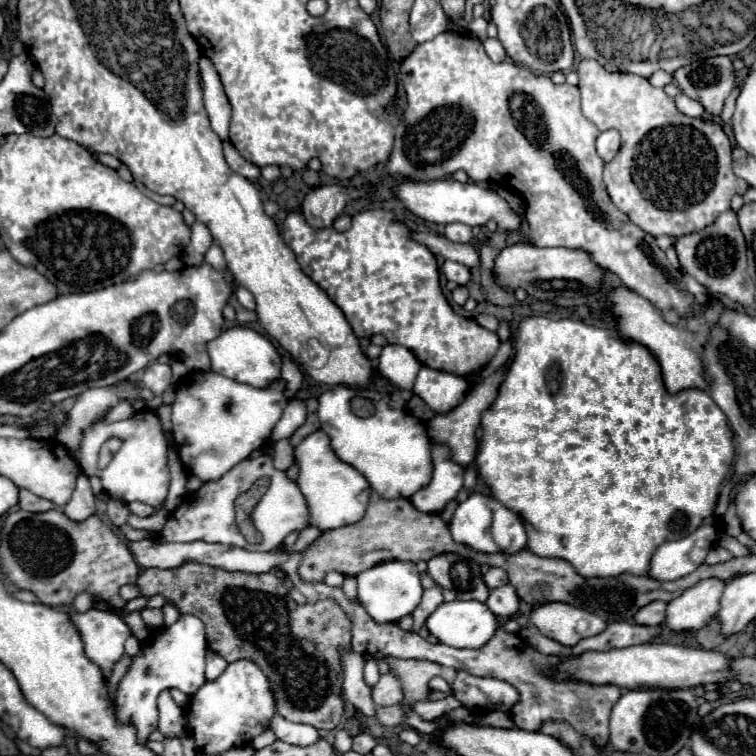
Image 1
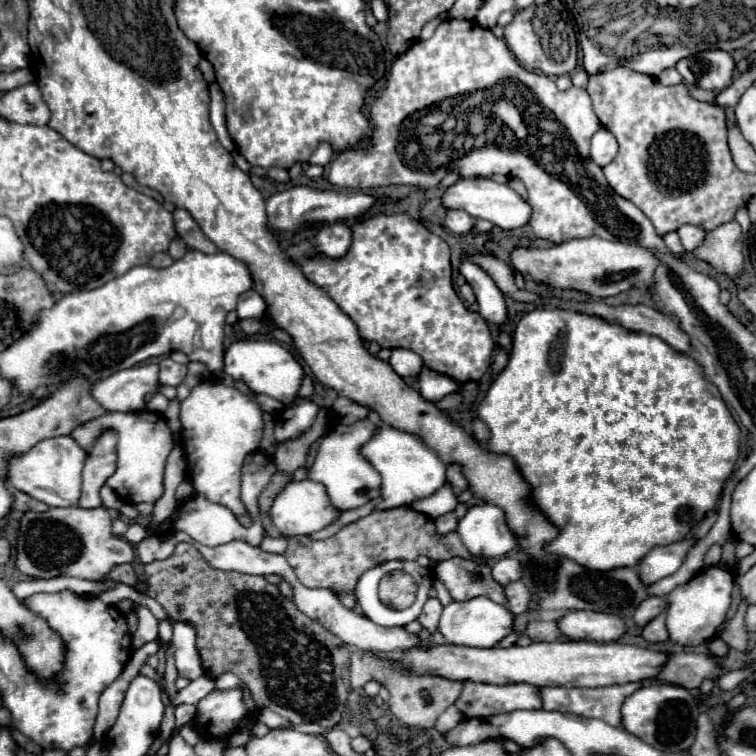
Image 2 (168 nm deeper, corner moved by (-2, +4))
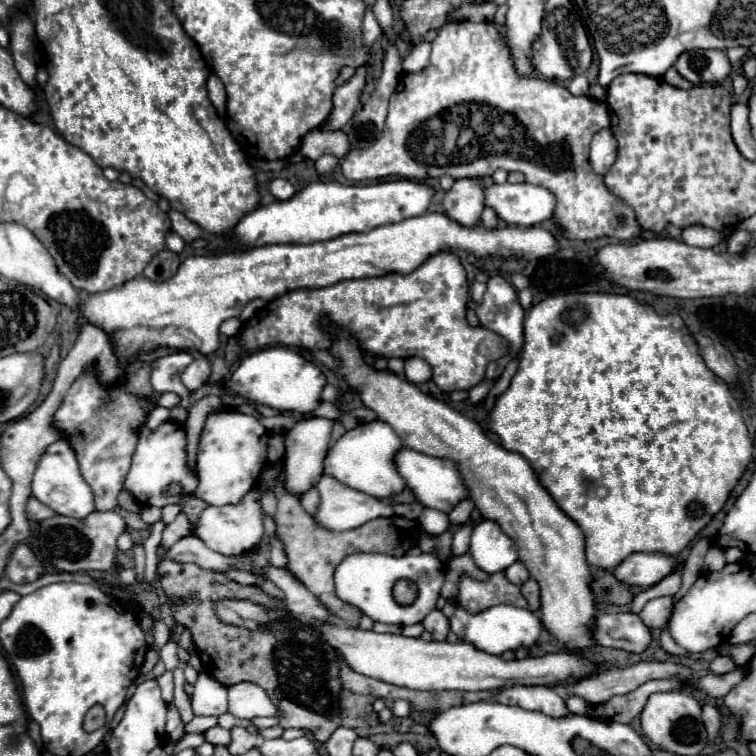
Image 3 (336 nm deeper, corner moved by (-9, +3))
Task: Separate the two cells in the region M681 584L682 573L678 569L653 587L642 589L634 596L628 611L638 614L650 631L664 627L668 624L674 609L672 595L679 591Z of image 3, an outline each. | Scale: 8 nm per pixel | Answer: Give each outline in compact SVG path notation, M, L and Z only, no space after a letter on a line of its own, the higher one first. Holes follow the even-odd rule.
M678 569L673 571L668 577L665 577L665 579L662 579L662 581L659 581L659 583L653 585L653 587L642 589L640 593L634 596L628 611L639 614L647 602L659 597L672 597L672 595L675 595L681 588L681 584L682 573Z
M659 597L647 602L638 615L641 617L643 624L651 631L668 624L673 609L674 602L672 597Z

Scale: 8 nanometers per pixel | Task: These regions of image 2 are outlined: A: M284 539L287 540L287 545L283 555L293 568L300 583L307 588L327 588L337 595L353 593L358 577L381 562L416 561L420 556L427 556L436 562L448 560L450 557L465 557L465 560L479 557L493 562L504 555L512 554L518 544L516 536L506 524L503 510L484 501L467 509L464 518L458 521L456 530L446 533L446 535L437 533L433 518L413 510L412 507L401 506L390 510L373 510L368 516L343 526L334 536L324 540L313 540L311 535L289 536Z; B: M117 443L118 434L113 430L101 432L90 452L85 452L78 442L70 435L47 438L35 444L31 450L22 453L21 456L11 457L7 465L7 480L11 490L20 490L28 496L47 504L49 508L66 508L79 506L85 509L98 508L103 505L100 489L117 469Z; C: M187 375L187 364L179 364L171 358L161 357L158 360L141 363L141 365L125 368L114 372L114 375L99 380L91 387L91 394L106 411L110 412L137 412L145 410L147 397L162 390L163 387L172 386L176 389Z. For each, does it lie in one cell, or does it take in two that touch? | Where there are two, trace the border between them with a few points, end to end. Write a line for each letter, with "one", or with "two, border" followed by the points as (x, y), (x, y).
A: two, border (455, 530), (464, 544), (473, 557)
B: two, border (87, 452), (81, 470), (82, 481), (79, 505)
C: two, border (157, 361), (158, 381), (163, 386)

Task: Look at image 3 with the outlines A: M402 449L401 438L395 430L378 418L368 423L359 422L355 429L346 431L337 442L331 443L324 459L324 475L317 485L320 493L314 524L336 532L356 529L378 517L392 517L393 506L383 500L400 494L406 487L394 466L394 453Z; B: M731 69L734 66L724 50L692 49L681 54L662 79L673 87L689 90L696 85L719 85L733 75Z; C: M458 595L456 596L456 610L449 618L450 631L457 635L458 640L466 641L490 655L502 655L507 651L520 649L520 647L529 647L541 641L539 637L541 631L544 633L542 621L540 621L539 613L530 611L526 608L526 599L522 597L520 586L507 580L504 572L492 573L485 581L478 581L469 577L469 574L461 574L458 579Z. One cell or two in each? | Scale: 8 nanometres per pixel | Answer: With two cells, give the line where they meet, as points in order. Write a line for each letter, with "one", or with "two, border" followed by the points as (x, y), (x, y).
A: two, border (324, 475), (333, 476), (342, 484), (382, 500)
B: two, border (674, 67), (684, 77), (693, 86)
C: two, border (458, 606), (474, 613), (499, 603), (525, 608)

